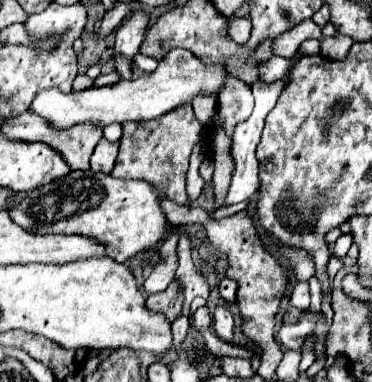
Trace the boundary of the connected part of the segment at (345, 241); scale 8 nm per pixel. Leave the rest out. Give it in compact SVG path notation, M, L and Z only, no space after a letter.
M343 234L337 242L335 242L335 246L333 246L333 256L337 256L337 258L343 258L345 254L347 254L347 250L349 250L349 246L353 244L353 238L351 238L351 234Z

